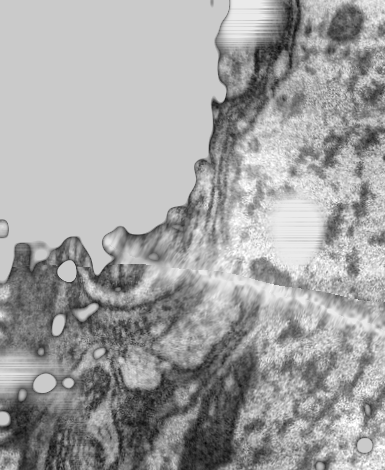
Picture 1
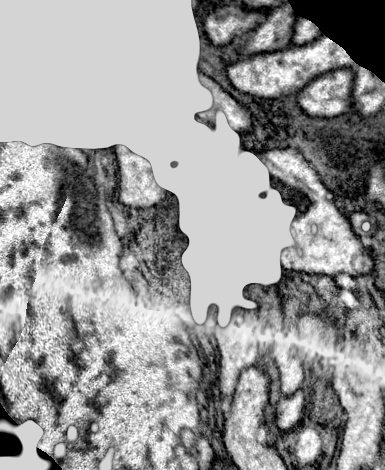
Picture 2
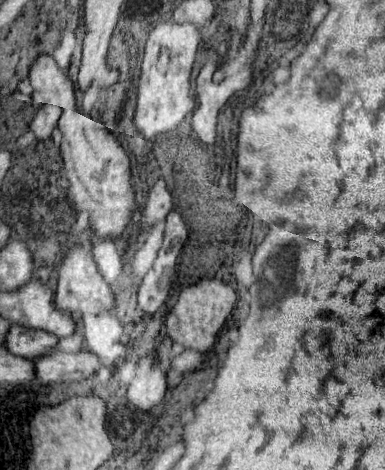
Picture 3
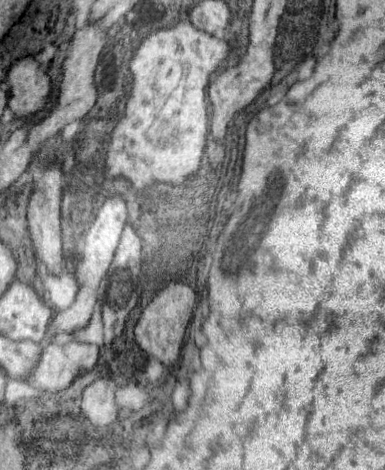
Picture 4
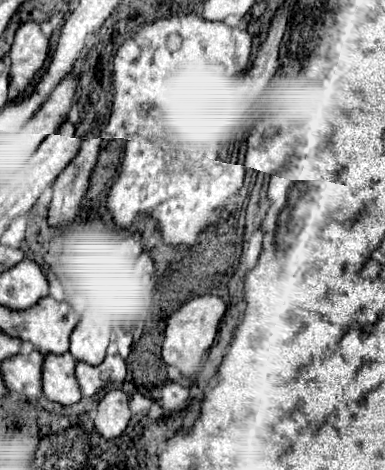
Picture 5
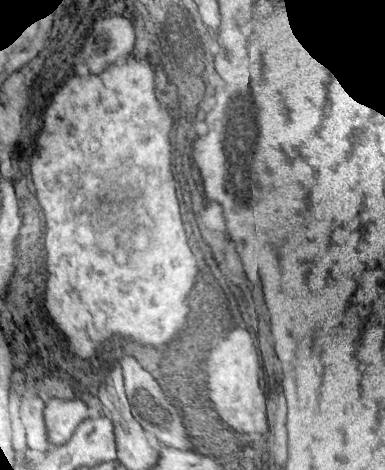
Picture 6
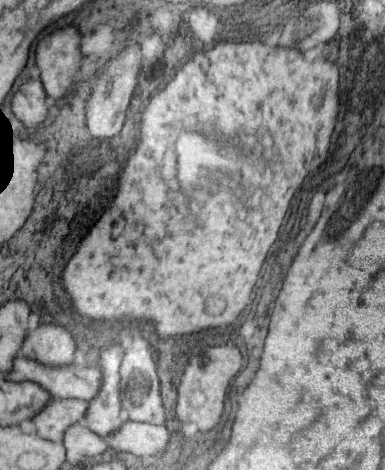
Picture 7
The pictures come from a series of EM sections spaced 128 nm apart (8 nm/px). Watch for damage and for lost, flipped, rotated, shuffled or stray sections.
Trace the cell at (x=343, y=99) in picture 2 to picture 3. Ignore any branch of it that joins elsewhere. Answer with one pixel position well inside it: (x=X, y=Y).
(x=11, y=269)

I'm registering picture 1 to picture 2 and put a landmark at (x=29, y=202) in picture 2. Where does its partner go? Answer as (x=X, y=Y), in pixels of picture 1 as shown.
(x=274, y=390)

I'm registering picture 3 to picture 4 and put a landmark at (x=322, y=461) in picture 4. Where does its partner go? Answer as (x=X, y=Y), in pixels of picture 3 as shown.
(x=367, y=463)

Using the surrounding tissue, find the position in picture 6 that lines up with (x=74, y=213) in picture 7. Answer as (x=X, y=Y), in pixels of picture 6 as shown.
(x=5, y=300)

